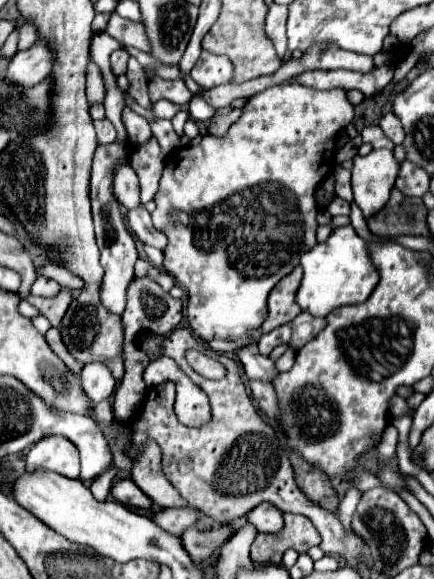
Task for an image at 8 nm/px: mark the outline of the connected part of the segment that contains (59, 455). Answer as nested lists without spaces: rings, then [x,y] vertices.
[[[43,438],[27,454],[27,470],[35,468],[45,468],[67,478],[79,478],[79,452],[67,438]]]

